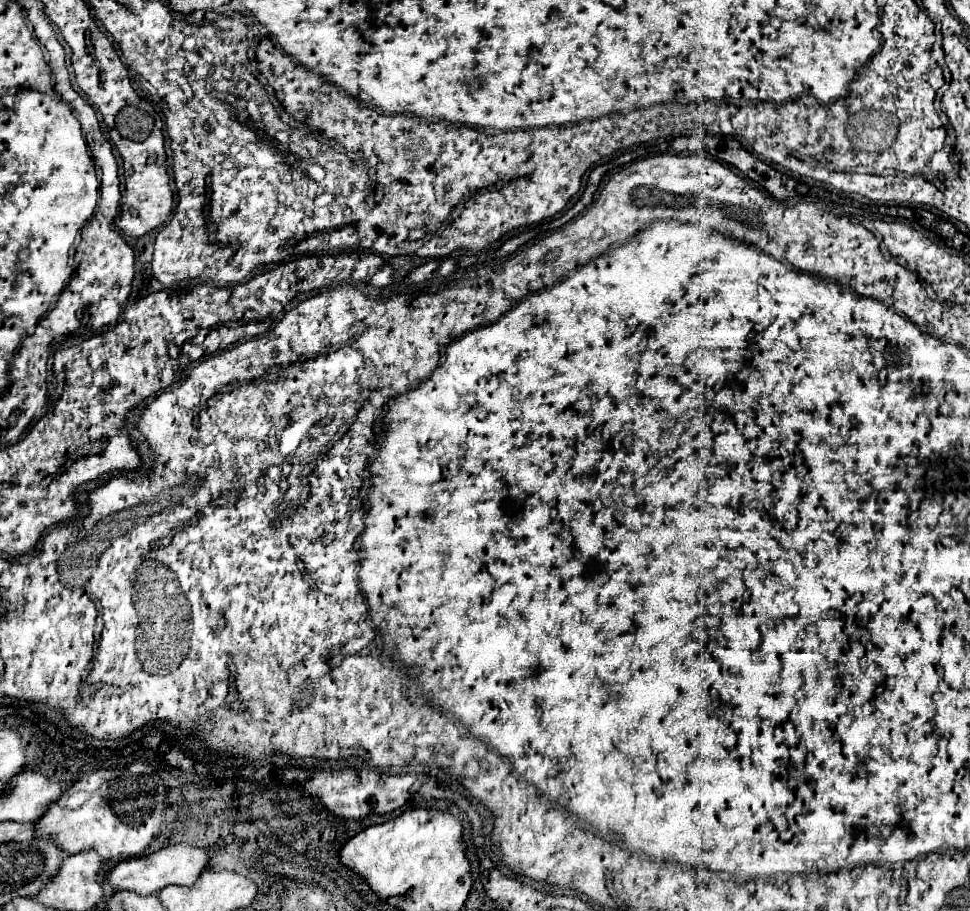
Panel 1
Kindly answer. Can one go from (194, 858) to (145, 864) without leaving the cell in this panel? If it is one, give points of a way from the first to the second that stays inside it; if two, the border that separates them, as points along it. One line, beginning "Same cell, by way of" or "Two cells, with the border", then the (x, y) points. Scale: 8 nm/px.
Same cell, by way of (170, 862)

